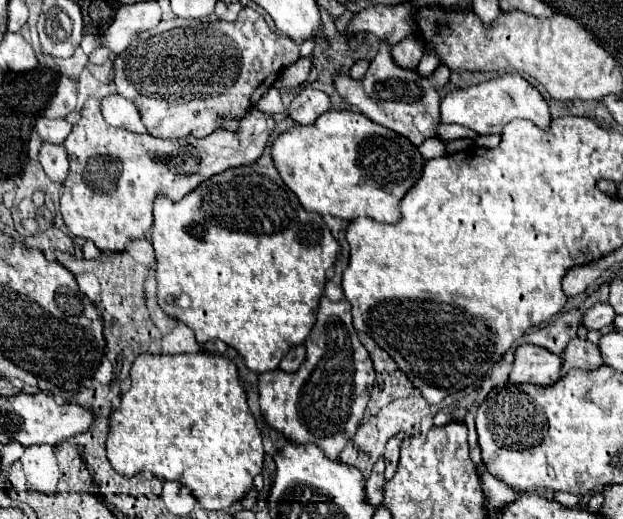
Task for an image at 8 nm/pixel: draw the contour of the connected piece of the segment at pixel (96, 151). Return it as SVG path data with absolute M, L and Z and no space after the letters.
M90 97L82 107L82 119L62 143L70 161L60 197L64 223L72 235L94 241L100 251L124 251L128 241L148 237L156 195L180 201L212 175L254 163L272 131L274 119L254 109L236 133L214 131L204 139L158 139L108 125L100 113L100 101Z

